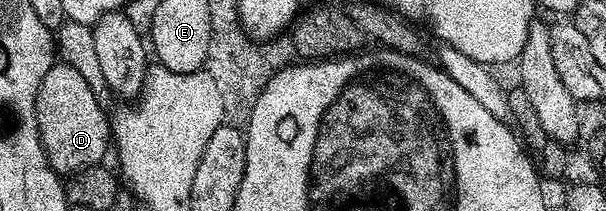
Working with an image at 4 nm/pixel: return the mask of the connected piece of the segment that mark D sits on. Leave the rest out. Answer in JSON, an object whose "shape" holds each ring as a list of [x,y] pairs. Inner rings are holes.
{"shape":[[[58,61],[44,73],[34,102],[38,118],[38,132],[42,148],[46,150],[52,169],[59,176],[69,177],[82,167],[96,167],[103,162],[106,150],[112,147],[112,123],[107,108],[96,101],[88,81],[72,69],[72,65]]]}

